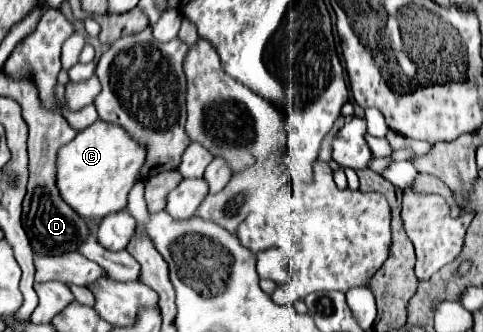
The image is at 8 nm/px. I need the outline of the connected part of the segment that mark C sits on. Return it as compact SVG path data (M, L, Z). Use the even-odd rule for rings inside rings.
M98 119L58 151L58 189L62 199L82 215L82 219L90 221L124 209L130 189L140 181L146 151L146 145L134 141L120 125Z

